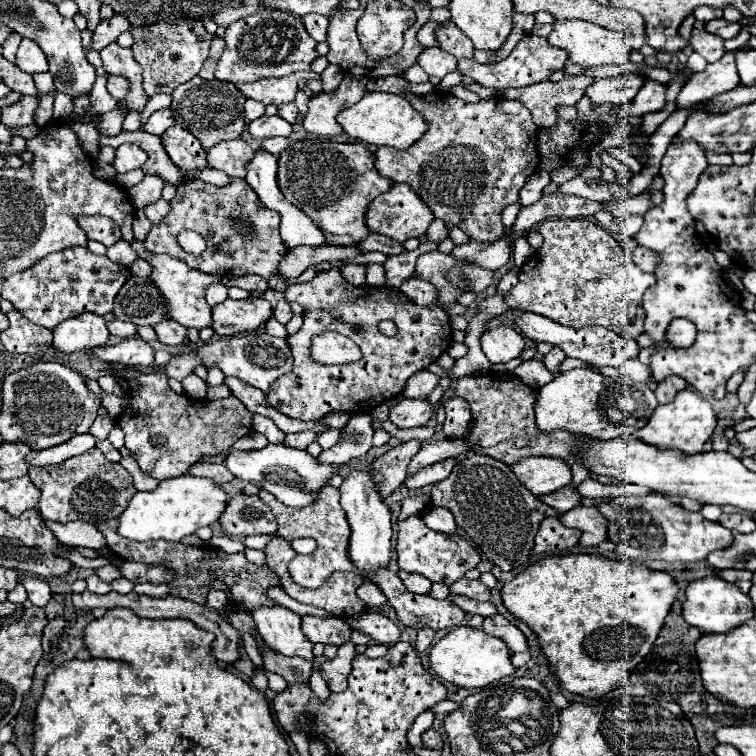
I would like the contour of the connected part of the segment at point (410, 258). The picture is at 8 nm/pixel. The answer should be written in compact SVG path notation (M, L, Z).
M425 241L412 252L402 252L398 256L390 256L382 266L386 270L386 286L392 288L392 290L398 290L402 286L402 282L406 278L410 278L410 274L414 272L414 266L416 266L416 258L420 254L436 250L437 245L431 241Z

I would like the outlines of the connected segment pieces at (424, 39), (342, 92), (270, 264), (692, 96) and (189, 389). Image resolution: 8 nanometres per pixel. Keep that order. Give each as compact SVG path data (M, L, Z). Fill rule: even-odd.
M430 22L426 28L420 28L420 32L418 32L418 40L420 40L420 44L422 44L424 48L438 46L436 30L440 30L440 24L436 24L436 22Z
M348 74L348 76L344 76L342 84L336 90L310 98L308 112L302 120L304 128L308 132L320 134L320 136L340 136L342 126L336 122L336 114L342 112L344 108L352 106L358 100L354 90L350 90L350 88L364 88L364 78L356 78L356 76Z
M188 180L186 186L176 190L174 202L170 200L170 212L166 214L164 222L152 224L150 232L144 238L144 246L154 254L170 254L186 262L190 268L200 270L204 274L216 274L216 276L246 276L246 274L258 274L264 276L268 286L276 292L284 292L286 278L278 274L278 264L288 252L288 248L282 244L280 232L278 232L278 214L270 212L268 208L262 208L262 202L258 196L254 196L254 190L244 180L232 180L228 186L220 188L202 180ZM230 212L238 212L238 216L246 216L250 224L254 224L254 240L250 236L238 236L230 224L226 224L226 216ZM182 230L194 230L204 236L208 248L200 256L192 256L184 252L176 244L176 234Z
M734 52L722 56L722 60L708 64L704 72L690 76L676 98L676 108L690 108L716 94L728 92L740 84L740 76L734 64Z
M196 374L186 376L186 380L182 380L182 388L184 388L184 394L192 400L204 400L206 398L206 382L202 378L198 378Z

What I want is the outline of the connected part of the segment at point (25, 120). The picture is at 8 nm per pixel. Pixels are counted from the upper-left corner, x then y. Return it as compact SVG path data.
M20 96L20 100L12 106L2 108L2 124L6 128L22 128L32 124L32 116L38 108L38 98L36 96Z

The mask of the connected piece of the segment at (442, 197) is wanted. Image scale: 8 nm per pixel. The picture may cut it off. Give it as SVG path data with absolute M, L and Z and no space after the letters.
M434 90L426 96L402 92L402 96L410 100L410 104L422 114L422 118L428 124L428 130L406 152L394 152L392 148L378 148L374 162L378 174L392 182L410 184L410 188L428 204L434 218L458 226L470 236L470 240L494 242L500 238L508 238L500 222L500 214L506 206L518 202L520 188L540 164L538 126L534 124L530 110L522 108L518 100L502 100L502 98L490 98L490 100L480 100L478 104L468 104L444 90Z

